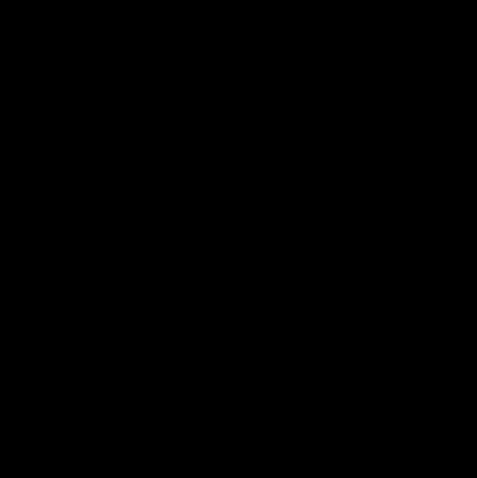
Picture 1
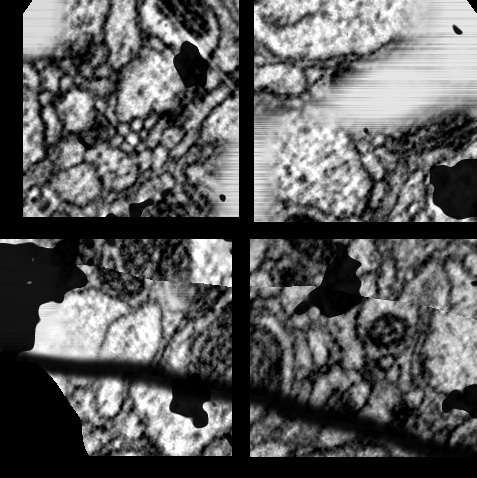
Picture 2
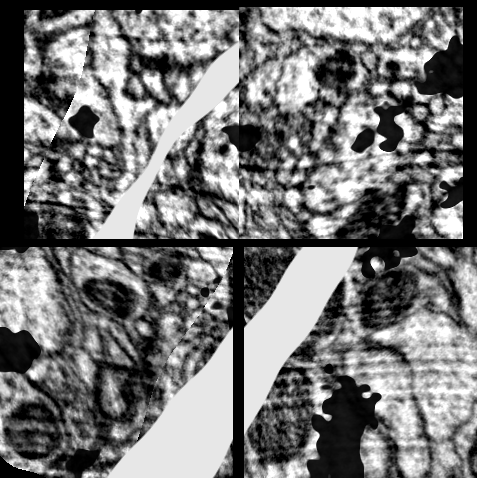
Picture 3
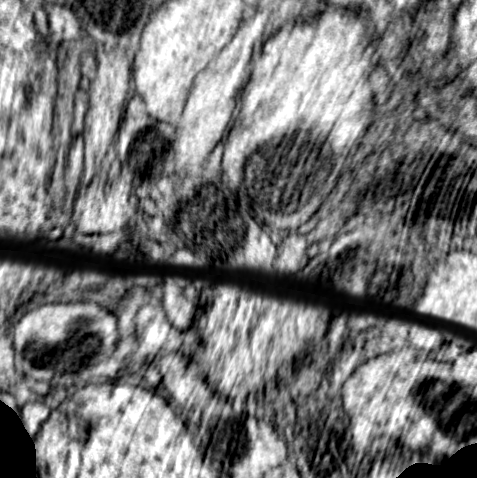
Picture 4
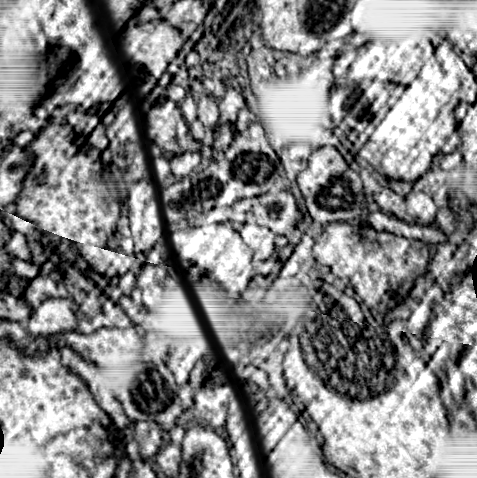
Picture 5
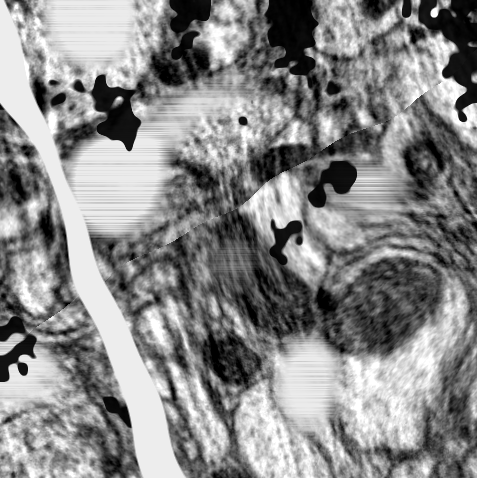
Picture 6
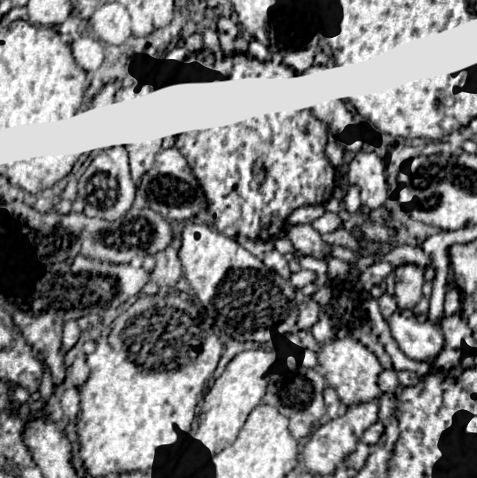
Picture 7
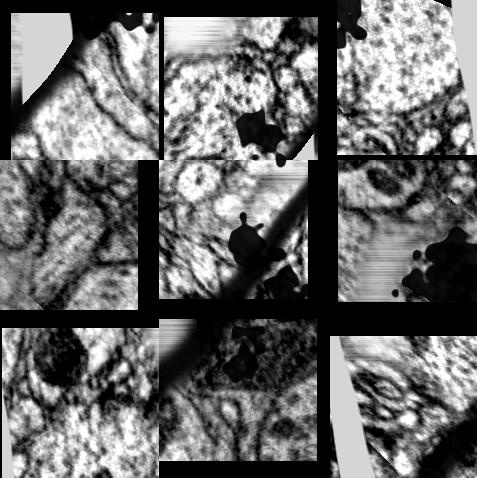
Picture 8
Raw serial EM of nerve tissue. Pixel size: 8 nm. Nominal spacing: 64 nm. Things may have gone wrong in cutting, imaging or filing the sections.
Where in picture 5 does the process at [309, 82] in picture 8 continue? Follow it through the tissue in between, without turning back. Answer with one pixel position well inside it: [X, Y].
[112, 349]

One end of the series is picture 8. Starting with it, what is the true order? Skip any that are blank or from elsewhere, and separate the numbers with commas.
8, 7, 4, 6, 2, 3, 5

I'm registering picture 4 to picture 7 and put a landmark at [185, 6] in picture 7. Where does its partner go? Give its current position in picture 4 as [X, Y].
[329, 413]

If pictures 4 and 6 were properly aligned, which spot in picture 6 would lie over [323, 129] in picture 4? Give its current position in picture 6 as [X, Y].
[423, 317]

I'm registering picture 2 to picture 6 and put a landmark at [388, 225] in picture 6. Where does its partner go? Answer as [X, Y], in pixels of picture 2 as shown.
[313, 328]

